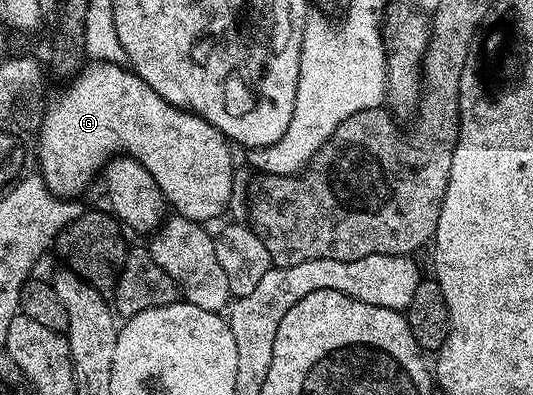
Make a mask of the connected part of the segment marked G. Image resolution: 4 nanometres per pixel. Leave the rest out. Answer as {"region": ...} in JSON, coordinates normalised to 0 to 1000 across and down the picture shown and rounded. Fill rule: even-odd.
{"region":[[[161,157],[135,192],[133,208],[137,213],[129,225],[90,253],[77,296],[77,332],[69,342],[68,420],[94,486],[116,501],[144,499],[180,443],[184,451],[191,441],[205,403],[227,385],[263,408],[283,438],[283,448],[291,448],[291,468],[298,468],[311,516],[330,542],[392,570],[398,554],[411,552],[428,529],[437,504],[439,375],[418,334],[403,327],[403,316],[364,281],[345,281],[340,271],[321,266],[298,246],[298,235],[291,235],[276,205],[221,159]]]}

